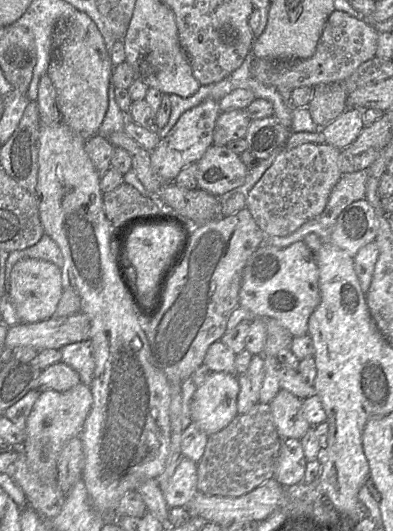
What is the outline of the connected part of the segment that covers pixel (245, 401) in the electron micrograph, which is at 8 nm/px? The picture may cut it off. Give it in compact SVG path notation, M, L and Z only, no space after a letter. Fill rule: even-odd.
M252 355L248 369L237 375L240 391L237 397L237 413L247 413L259 402L264 377L264 355Z

